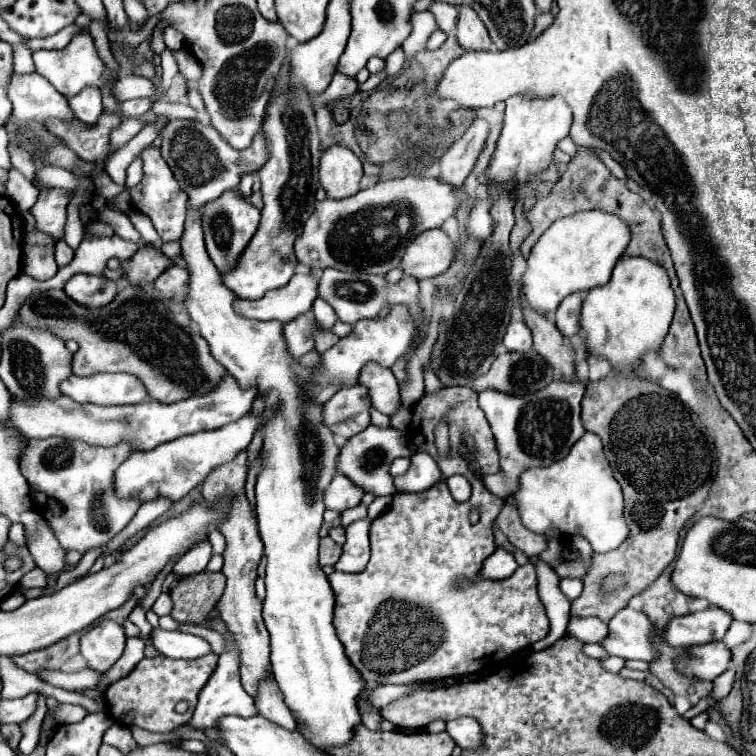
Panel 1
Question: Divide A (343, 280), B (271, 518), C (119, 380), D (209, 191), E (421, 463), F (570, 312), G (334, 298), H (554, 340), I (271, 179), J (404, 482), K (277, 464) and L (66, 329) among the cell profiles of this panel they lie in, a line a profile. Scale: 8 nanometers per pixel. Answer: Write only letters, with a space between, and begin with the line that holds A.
A G
B K
C
D
E J
F
H
I
L

